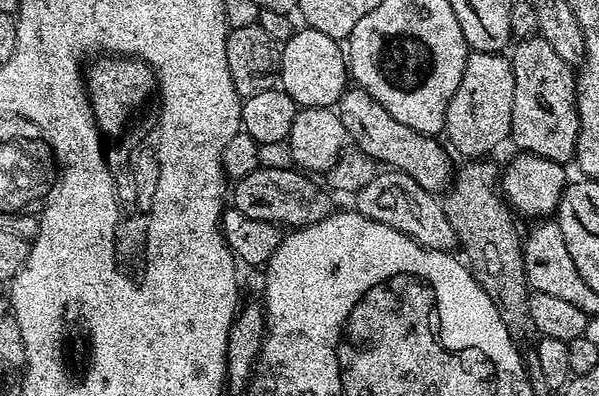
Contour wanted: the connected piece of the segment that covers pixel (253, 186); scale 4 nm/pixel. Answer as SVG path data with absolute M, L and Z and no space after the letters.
M294 167L283 169L254 168L245 178L234 181L235 200L233 207L241 210L241 214L249 214L249 218L264 220L277 224L287 230L304 228L318 220L331 215L331 200L314 184L310 175L296 170Z

